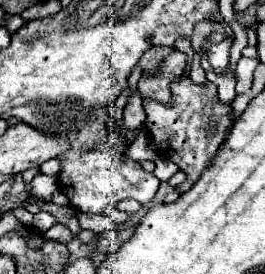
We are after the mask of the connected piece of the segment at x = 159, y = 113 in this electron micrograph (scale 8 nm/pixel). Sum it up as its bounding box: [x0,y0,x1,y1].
[142,72,232,194]

